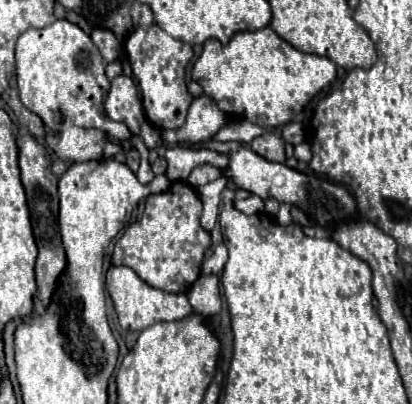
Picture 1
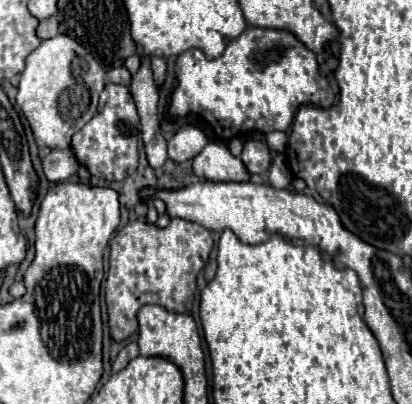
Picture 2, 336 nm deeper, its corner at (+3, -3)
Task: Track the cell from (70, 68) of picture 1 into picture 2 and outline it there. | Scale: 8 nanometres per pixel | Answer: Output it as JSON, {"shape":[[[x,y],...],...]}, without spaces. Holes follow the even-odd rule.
{"shape":[[[69,36],[43,40],[41,46],[27,58],[17,92],[17,104],[33,130],[35,142],[41,148],[69,148],[71,136],[95,116],[103,86],[103,68],[79,42]]]}

